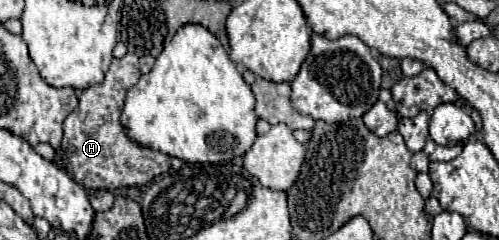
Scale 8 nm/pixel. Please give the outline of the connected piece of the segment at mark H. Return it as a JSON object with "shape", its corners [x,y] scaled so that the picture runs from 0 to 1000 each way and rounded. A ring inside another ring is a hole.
{"shape":[[[253,221],[244,246],[228,246],[212,304],[212,329],[200,354],[168,371],[152,463],[140,471],[128,504],[124,629],[136,663],[128,704],[172,788],[228,796],[236,779],[281,779],[341,704],[341,646],[257,579],[240,513],[253,379],[277,346],[281,313],[281,263],[269,221]]]}

